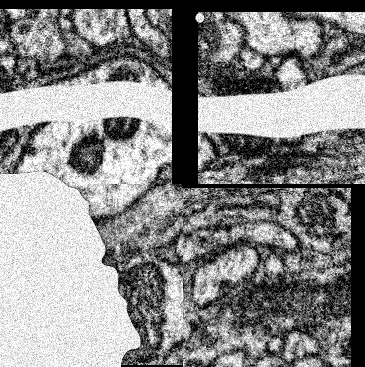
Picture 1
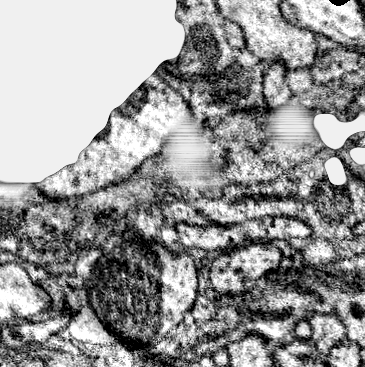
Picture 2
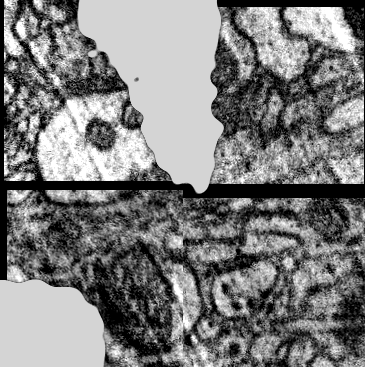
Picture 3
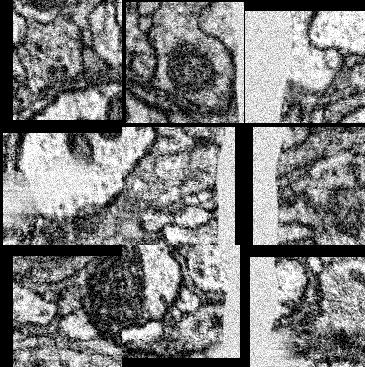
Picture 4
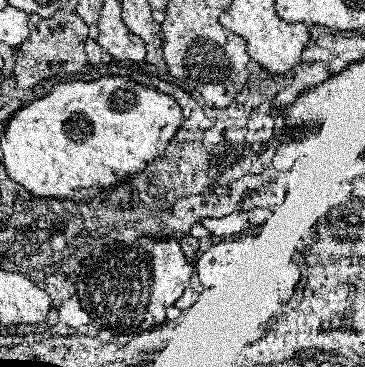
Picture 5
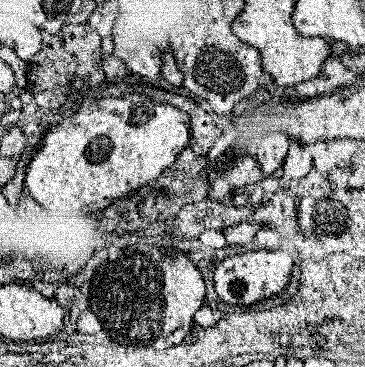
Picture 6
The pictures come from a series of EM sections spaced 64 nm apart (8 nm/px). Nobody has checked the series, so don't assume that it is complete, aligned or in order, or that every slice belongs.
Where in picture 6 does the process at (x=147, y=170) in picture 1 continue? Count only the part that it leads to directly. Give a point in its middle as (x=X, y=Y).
(x=109, y=148)

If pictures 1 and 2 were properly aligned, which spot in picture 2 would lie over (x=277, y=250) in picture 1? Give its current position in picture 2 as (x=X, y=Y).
(x=296, y=241)

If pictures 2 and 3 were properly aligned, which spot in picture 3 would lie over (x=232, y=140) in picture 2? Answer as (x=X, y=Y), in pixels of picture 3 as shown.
(x=240, y=145)

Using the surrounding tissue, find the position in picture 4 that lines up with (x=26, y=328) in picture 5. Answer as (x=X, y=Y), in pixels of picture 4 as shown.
(x=28, y=336)

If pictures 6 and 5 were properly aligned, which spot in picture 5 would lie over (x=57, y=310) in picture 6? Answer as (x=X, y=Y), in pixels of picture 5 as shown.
(x=45, y=300)

